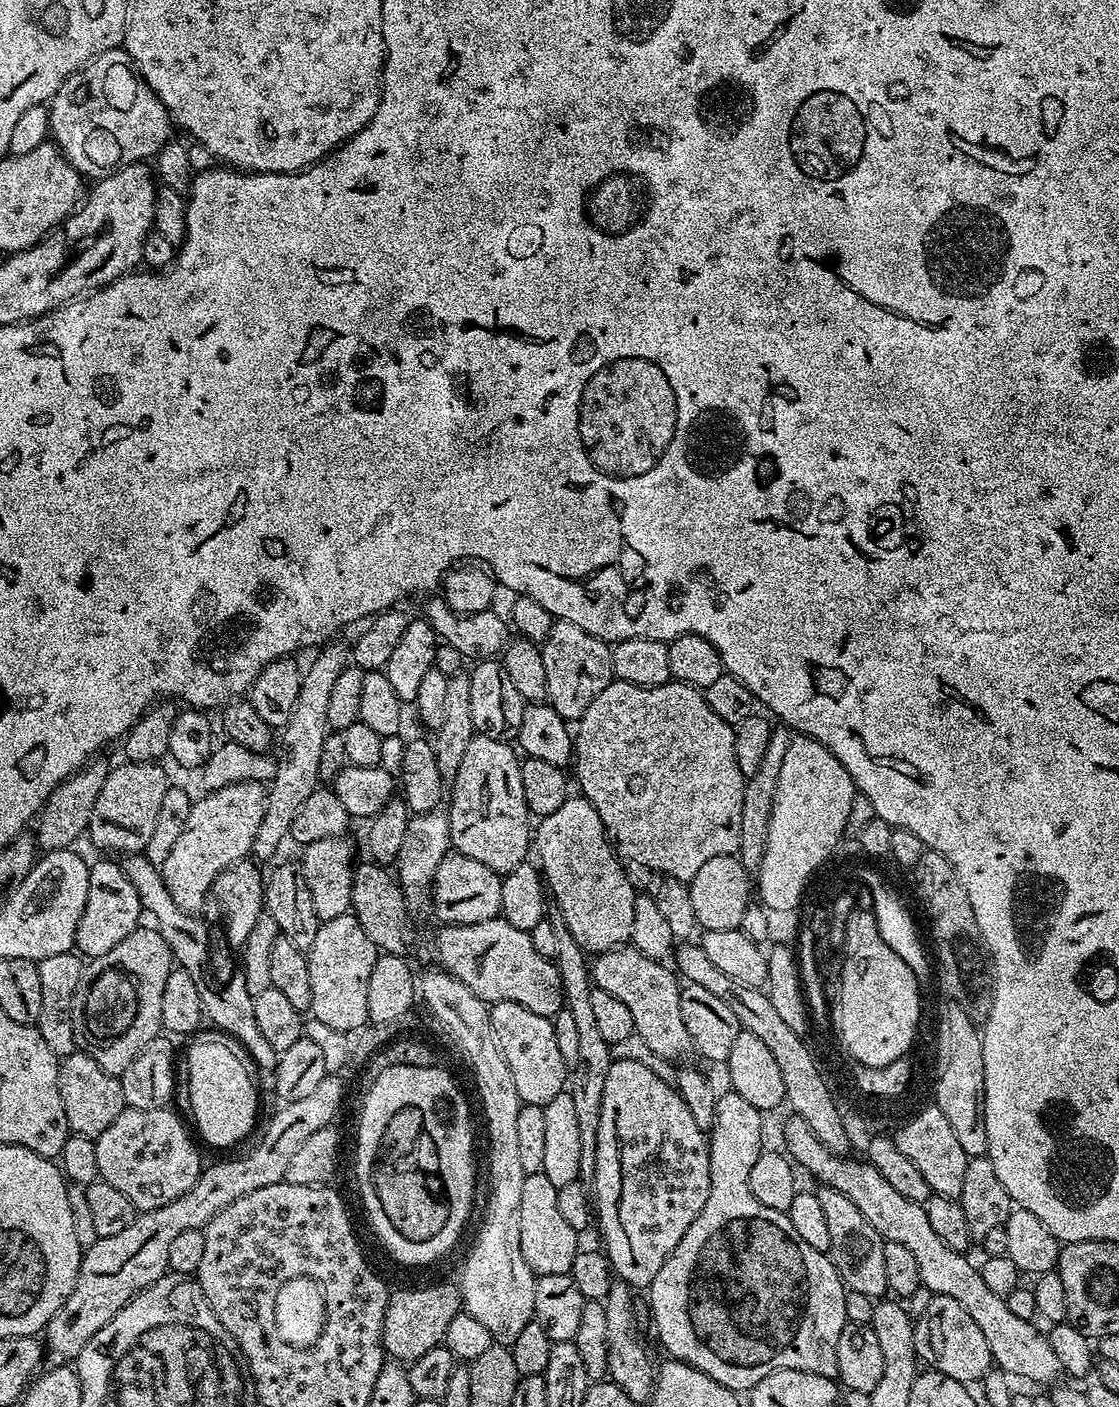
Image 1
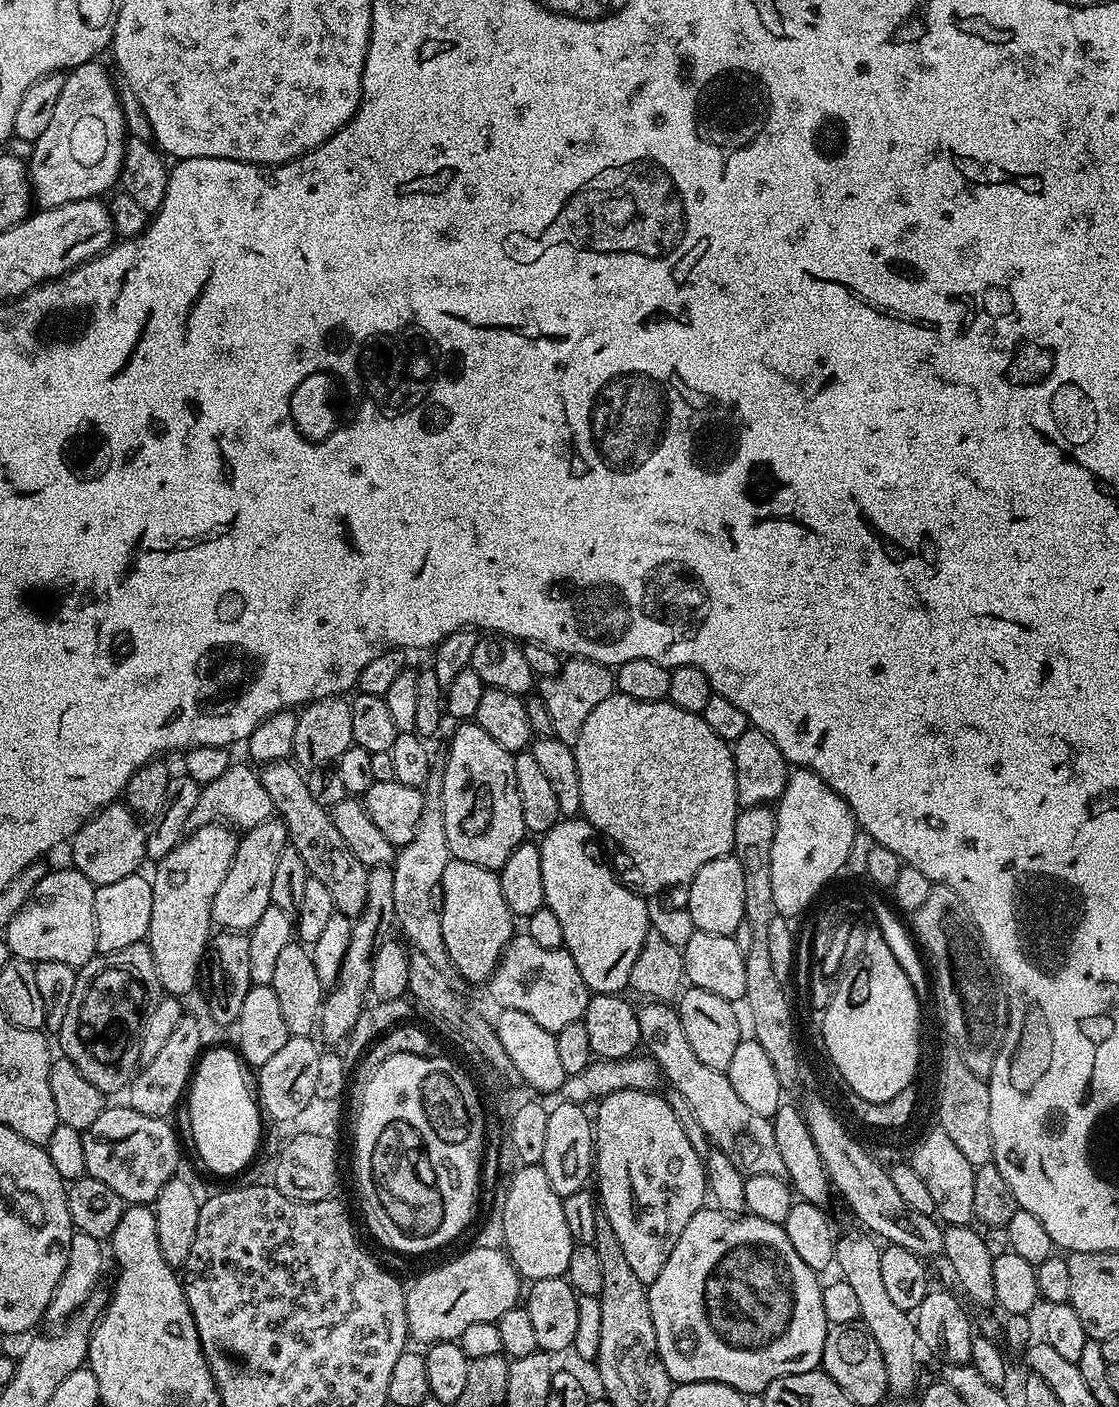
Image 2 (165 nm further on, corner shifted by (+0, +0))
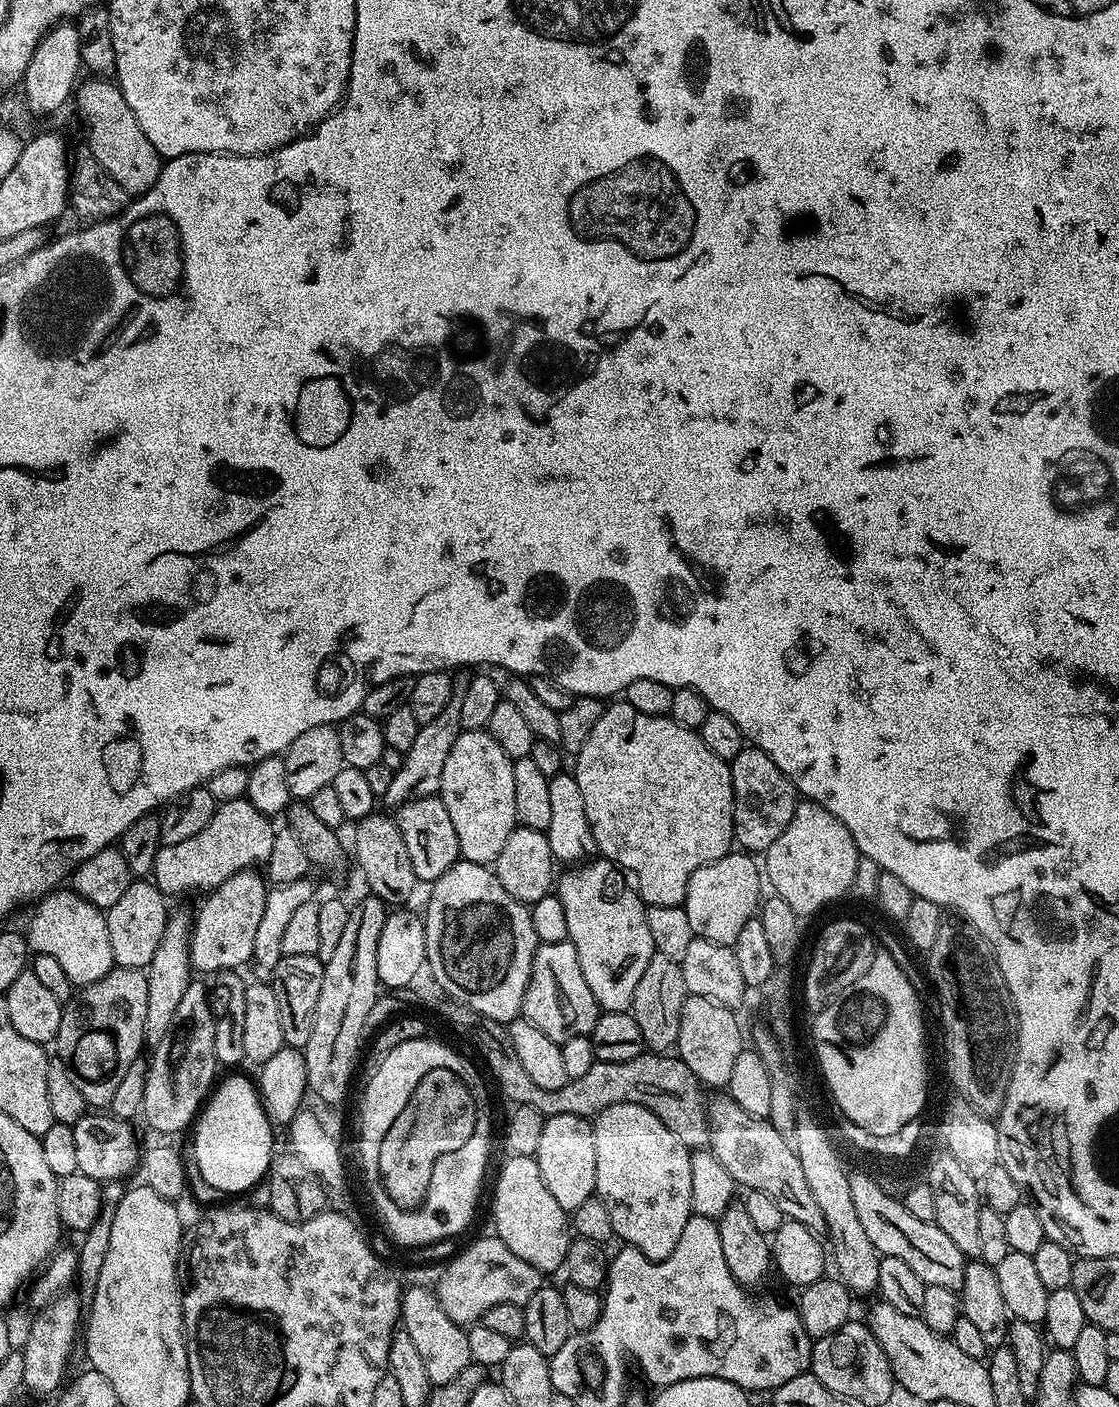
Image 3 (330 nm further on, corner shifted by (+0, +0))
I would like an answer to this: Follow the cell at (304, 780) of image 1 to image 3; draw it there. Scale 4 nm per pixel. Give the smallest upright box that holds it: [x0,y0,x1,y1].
[188,867,270,973]

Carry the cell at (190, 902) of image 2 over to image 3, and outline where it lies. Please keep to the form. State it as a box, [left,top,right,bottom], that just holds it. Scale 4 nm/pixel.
[144,911,194,1046]

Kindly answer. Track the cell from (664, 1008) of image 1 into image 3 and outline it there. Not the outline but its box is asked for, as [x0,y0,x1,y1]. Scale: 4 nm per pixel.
[707,1094,824,1232]

